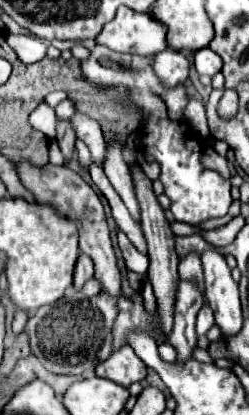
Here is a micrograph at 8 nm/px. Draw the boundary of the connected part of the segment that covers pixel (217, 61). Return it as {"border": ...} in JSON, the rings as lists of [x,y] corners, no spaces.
{"border":[[[201,48],[201,50],[197,50],[195,56],[193,56],[193,66],[195,66],[195,70],[197,70],[201,76],[203,76],[203,74],[213,76],[213,74],[217,74],[217,72],[221,70],[221,58],[219,58],[211,48]]]}

